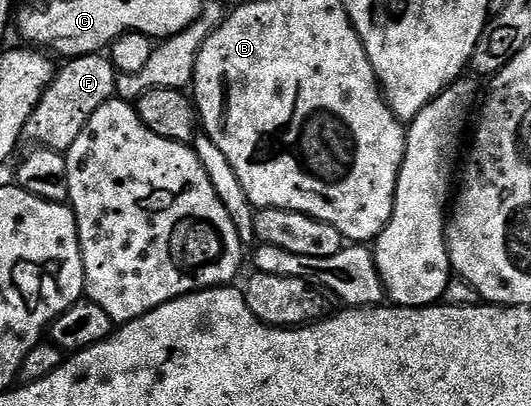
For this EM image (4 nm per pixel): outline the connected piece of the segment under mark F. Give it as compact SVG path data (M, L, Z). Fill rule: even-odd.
M101 53L75 57L62 65L65 66L56 70L53 81L43 91L35 111L31 111L23 137L37 147L67 151L87 127L91 115L95 115L103 103L114 100L119 74L108 56Z

